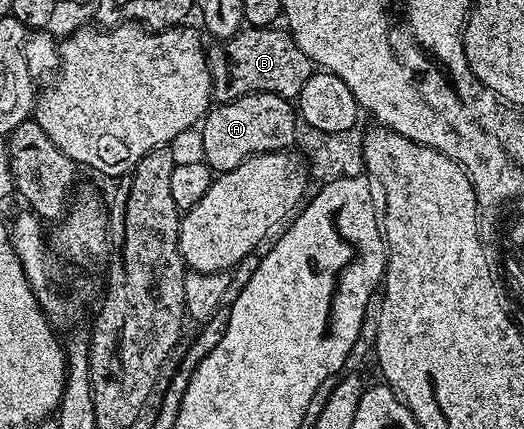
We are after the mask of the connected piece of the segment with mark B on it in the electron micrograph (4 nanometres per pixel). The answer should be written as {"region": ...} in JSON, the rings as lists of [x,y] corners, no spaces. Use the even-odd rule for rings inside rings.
{"region":[[[241,27],[235,36],[226,42],[216,42],[207,49],[208,69],[212,79],[212,98],[216,104],[228,104],[255,92],[269,92],[285,98],[299,96],[306,78],[314,71],[312,59],[294,42],[287,31],[279,27],[250,28]]]}

